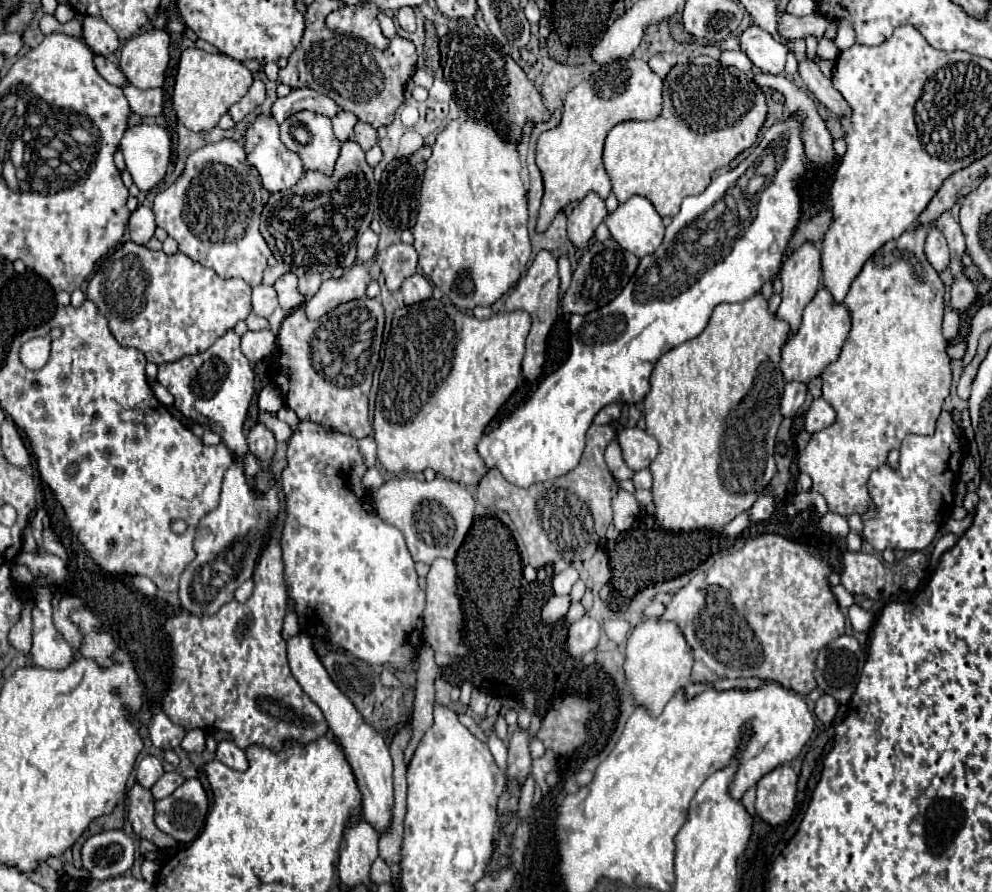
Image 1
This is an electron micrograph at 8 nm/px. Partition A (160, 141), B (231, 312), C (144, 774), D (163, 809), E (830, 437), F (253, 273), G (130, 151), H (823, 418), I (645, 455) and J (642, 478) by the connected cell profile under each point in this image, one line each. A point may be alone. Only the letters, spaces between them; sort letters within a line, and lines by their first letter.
A G
B
C
D
E
F
H
I
J

